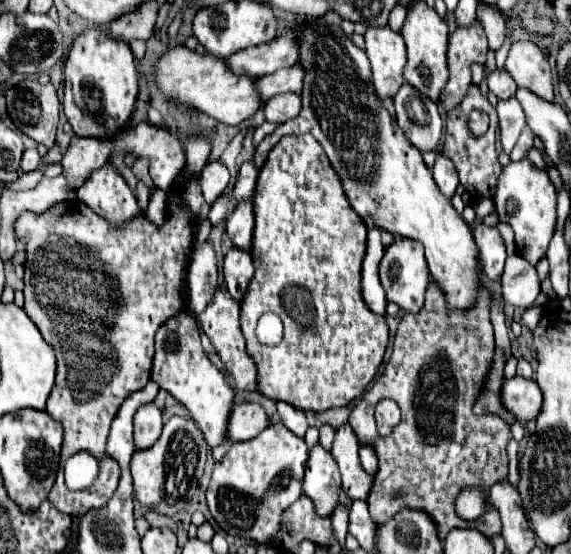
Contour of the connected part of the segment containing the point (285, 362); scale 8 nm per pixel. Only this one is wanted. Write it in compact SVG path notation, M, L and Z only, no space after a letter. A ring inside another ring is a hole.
M285 135L271 151L269 157L259 173L257 179L257 187L255 187L255 195L253 195L253 205L255 205L255 239L253 239L253 261L255 261L255 277L251 279L251 285L241 301L241 329L247 341L247 353L249 357L255 361L257 365L257 391L273 401L285 401L289 405L293 405L295 409L301 411L327 411L333 407L343 407L349 401L361 397L361 393L365 391L365 387L369 385L369 381L375 377L385 349L387 349L387 341L389 341L389 327L385 323L385 317L375 315L363 301L361 297L361 263L363 263L363 255L365 255L365 243L367 243L367 225L365 221L349 207L349 201L345 199L341 181L337 177L337 173L333 171L325 151L321 149L321 145L309 135ZM263 313L275 313L281 321L283 321L283 339L279 345L263 345L259 343L257 335L255 335L255 327L257 321Z

